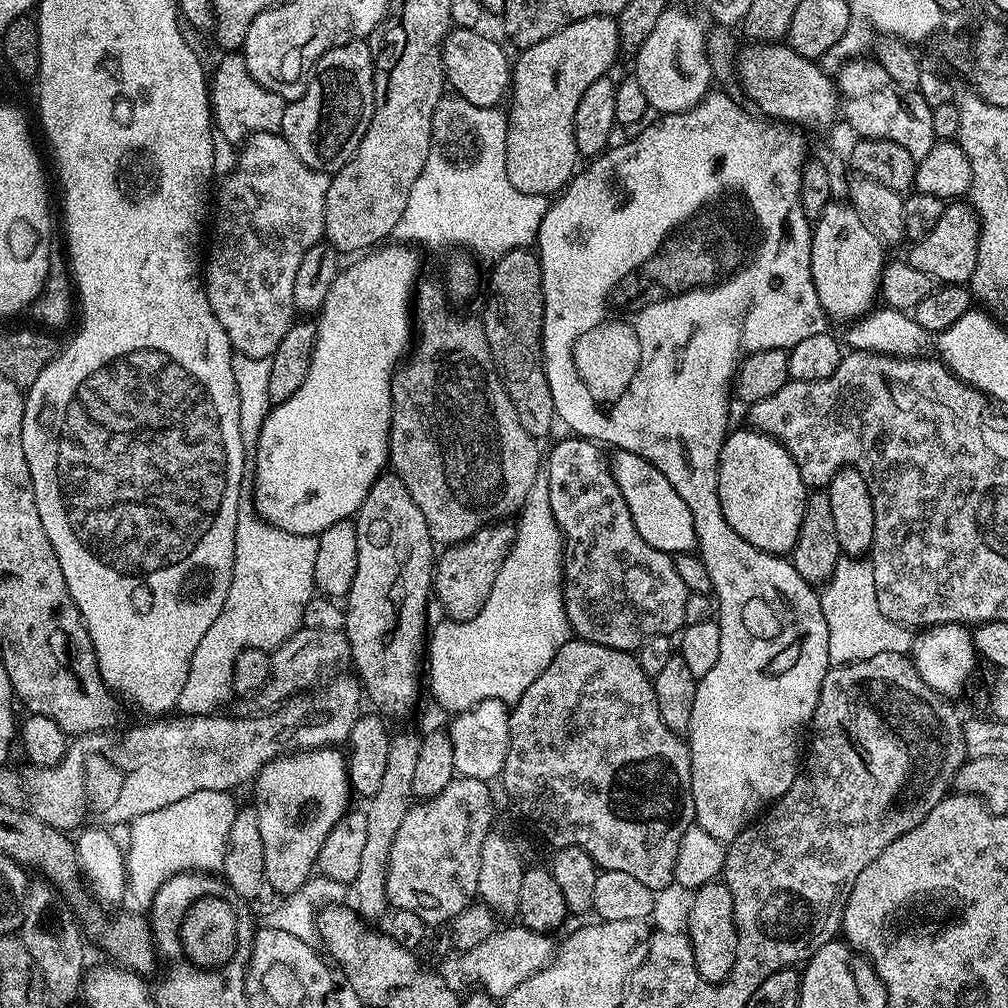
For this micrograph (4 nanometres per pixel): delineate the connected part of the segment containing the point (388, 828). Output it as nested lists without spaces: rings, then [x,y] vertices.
[[[404,732],[401,736],[398,734],[392,736],[392,741],[390,742],[390,754],[388,756],[388,760],[386,761],[386,771],[384,776],[382,777],[382,783],[378,789],[378,794],[374,794],[367,801],[366,805],[366,842],[364,843],[364,847],[362,849],[362,858],[360,859],[359,869],[358,869],[358,878],[354,878],[351,884],[347,885],[346,888],[346,904],[347,907],[351,908],[353,912],[359,914],[361,921],[364,922],[373,922],[372,920],[380,920],[383,921],[385,917],[389,915],[390,905],[388,903],[388,895],[386,894],[386,874],[388,873],[388,863],[390,862],[390,846],[394,846],[394,838],[398,835],[398,826],[402,826],[402,818],[406,818],[406,814],[408,813],[408,809],[412,807],[414,803],[414,795],[412,793],[413,787],[413,775],[414,769],[417,765],[419,746],[421,742],[421,737],[419,735],[412,732]]]

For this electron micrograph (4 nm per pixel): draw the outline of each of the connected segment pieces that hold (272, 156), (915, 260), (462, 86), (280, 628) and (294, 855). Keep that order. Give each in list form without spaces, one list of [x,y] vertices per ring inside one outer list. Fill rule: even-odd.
[[[279,132],[254,133],[244,140],[236,157],[236,168],[231,175],[223,177],[220,197],[214,200],[214,215],[210,220],[212,241],[206,244],[202,275],[210,310],[239,355],[271,358],[286,330],[290,330],[296,312],[294,278],[298,266],[306,252],[324,240],[329,179],[329,173],[307,168]]]
[[[952,202],[945,207],[944,213],[934,222],[934,226],[924,236],[915,241],[912,253],[906,256],[914,270],[922,270],[933,282],[940,284],[963,284],[971,281],[976,269],[980,222],[968,202]]]
[[[453,30],[442,45],[442,62],[447,87],[455,95],[474,102],[474,106],[495,108],[505,103],[512,86],[510,56],[496,40],[483,36],[480,30]]]
[[[241,498],[238,502],[238,522],[236,523],[236,549],[234,550],[234,570],[222,614],[214,618],[210,630],[198,642],[194,658],[190,658],[190,674],[186,674],[186,686],[178,694],[175,706],[177,713],[186,716],[210,716],[221,711],[220,708],[228,699],[233,699],[232,671],[242,650],[260,648],[271,653],[281,648],[292,637],[304,622],[304,611],[313,598],[314,562],[318,559],[319,536],[295,536],[286,530],[278,530],[273,524],[265,524],[256,513],[256,506],[251,499]]]
[[[339,747],[313,748],[311,752],[294,752],[271,760],[262,768],[254,781],[256,787],[256,817],[258,834],[262,834],[262,854],[264,855],[264,878],[269,889],[281,892],[284,898],[293,896],[313,875],[316,859],[322,842],[334,830],[334,826],[349,811],[348,765],[346,756]]]

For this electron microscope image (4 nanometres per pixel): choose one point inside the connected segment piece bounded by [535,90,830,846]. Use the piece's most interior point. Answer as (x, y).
(673, 257)

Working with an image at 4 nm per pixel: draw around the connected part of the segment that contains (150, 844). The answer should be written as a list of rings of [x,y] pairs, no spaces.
[[[195,792],[190,798],[182,798],[182,802],[131,821],[126,842],[126,896],[137,904],[137,909],[151,909],[154,894],[179,872],[216,874],[223,869],[230,826],[238,811],[238,804],[232,798],[232,792]]]

